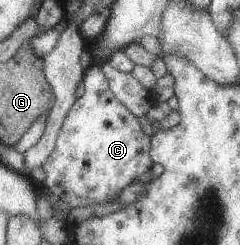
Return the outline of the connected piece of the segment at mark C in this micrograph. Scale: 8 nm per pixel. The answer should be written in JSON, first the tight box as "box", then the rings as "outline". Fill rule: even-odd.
{"box":[39,61,153,208],"outline":[[[92,61],[84,71],[82,79],[83,93],[74,100],[63,119],[62,127],[54,142],[54,151],[50,152],[48,159],[42,164],[41,169],[45,177],[39,185],[54,197],[68,203],[71,208],[110,201],[112,197],[116,197],[118,191],[134,182],[136,177],[150,171],[153,165],[150,161],[150,137],[142,132],[137,117],[114,97],[104,73],[100,71],[99,64]]]}

